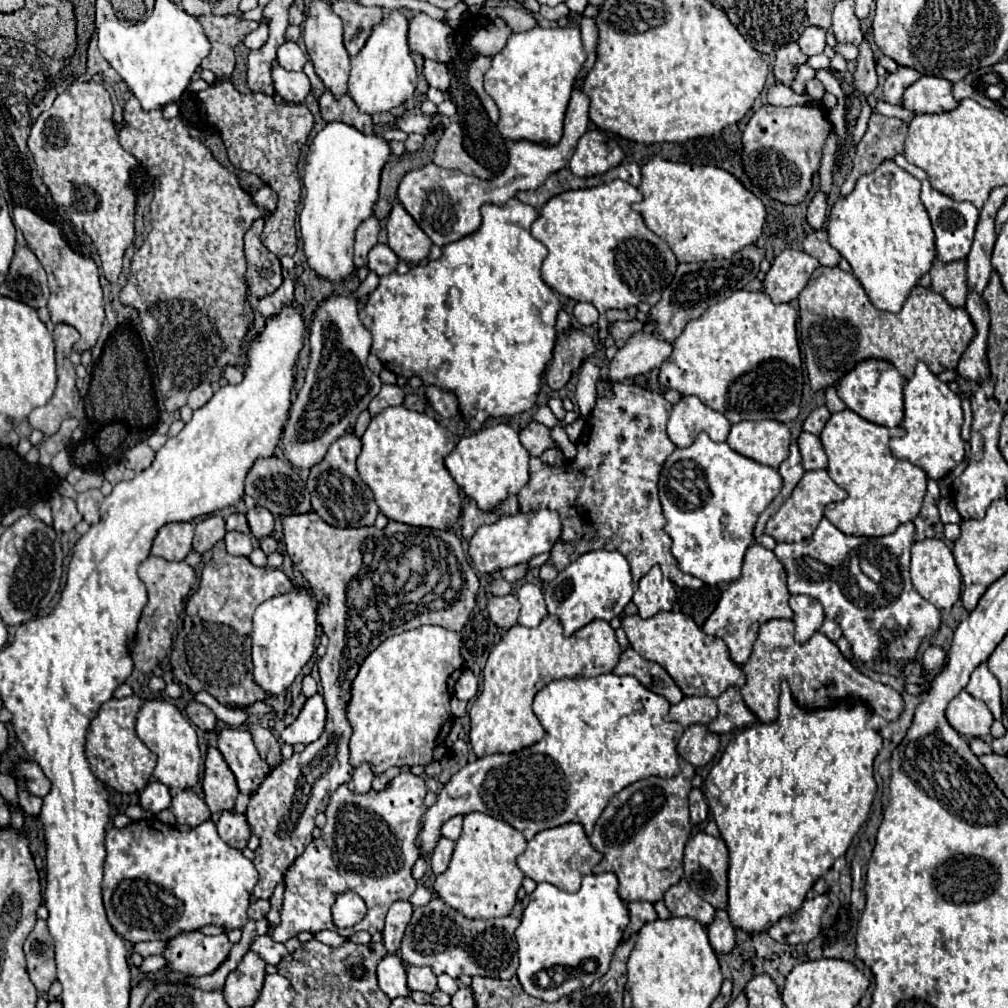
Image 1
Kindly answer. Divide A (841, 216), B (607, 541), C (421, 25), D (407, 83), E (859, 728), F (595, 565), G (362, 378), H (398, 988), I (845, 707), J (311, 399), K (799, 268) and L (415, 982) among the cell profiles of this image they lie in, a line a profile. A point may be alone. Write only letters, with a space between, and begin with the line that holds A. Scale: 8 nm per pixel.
A
B
C
D
E I
F
G J
H
K
L

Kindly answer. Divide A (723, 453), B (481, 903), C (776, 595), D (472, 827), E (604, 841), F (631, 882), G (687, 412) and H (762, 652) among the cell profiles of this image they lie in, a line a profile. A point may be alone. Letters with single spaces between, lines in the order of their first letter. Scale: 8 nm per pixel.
A
B D
C
E F
G
H

